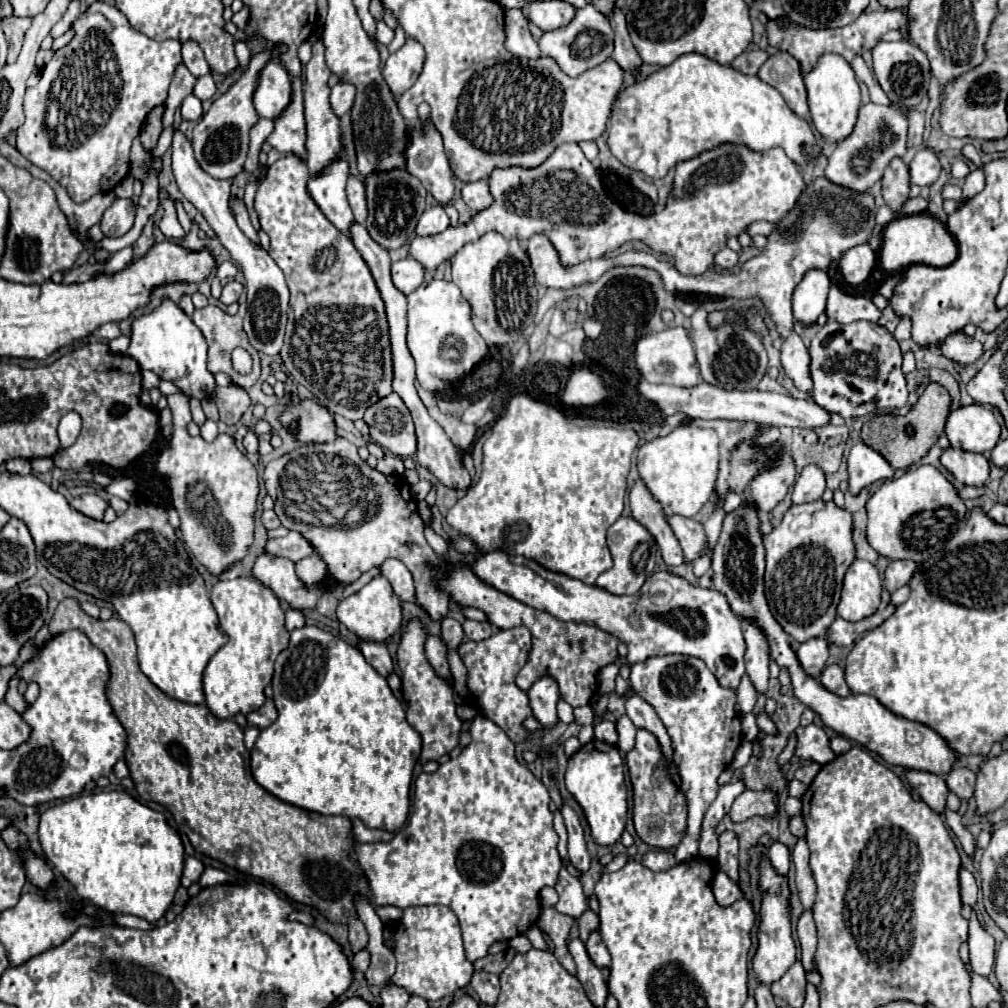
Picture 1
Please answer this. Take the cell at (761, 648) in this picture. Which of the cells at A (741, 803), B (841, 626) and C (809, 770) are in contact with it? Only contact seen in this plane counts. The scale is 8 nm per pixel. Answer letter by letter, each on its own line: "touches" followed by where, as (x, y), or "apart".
A: apart
B: apart
C: apart

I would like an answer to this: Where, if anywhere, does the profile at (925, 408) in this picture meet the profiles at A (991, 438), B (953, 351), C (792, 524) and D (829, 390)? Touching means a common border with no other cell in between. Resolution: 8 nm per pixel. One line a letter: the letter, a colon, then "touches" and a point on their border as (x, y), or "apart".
A: touches (945, 422)
B: apart
C: apart
D: touches (875, 413)

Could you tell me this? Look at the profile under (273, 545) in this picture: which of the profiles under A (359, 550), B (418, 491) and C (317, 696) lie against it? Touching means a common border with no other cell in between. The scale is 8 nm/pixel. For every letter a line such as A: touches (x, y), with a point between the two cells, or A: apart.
A: touches (304, 539)
B: apart
C: apart

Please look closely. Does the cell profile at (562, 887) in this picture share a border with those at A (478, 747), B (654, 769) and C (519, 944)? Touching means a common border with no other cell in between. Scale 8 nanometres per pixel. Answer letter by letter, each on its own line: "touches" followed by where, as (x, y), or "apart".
A: touches (558, 873)
B: apart
C: apart

